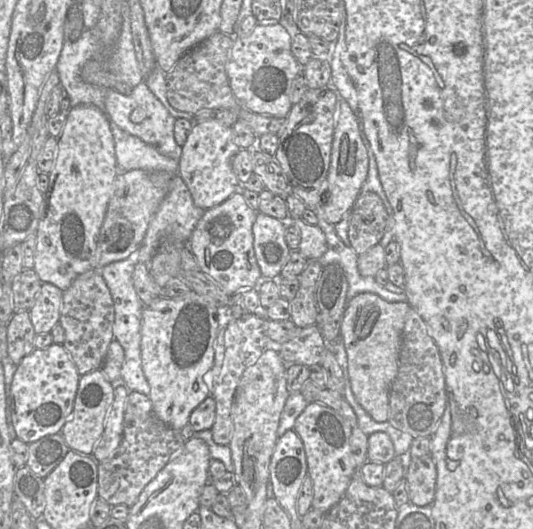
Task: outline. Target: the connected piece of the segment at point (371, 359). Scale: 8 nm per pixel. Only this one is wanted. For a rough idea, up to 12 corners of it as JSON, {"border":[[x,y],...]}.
{"border":[[348,301],[340,337],[357,402],[389,418],[408,302]]}

